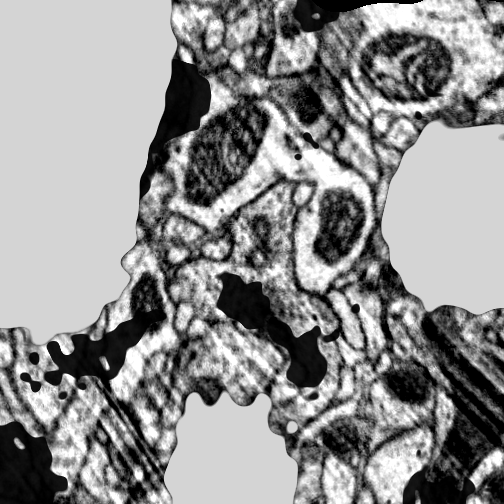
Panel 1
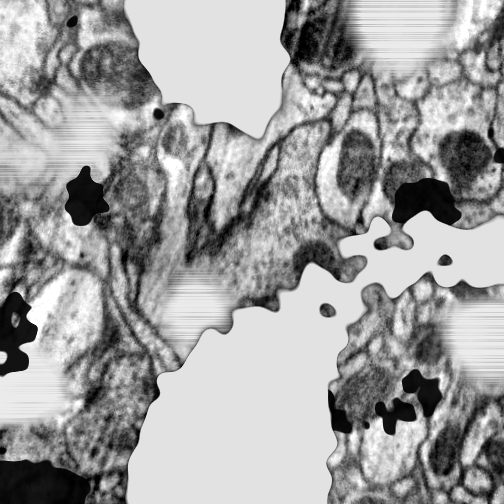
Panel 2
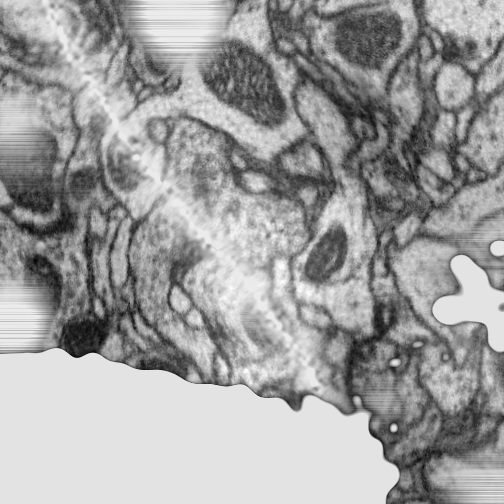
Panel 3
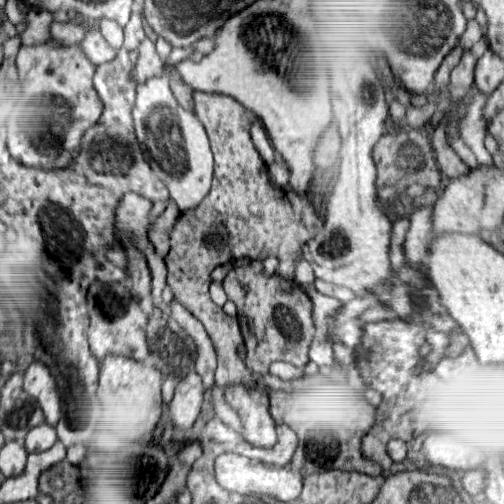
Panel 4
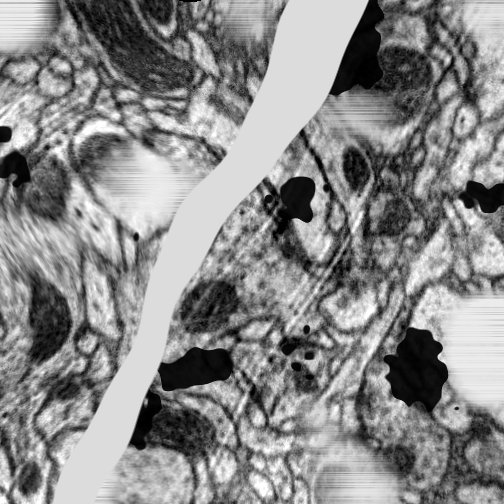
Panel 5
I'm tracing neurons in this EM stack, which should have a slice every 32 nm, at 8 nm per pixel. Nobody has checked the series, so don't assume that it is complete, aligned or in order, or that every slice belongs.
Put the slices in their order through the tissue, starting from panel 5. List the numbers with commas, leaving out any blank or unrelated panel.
5, 2, 4, 3, 1

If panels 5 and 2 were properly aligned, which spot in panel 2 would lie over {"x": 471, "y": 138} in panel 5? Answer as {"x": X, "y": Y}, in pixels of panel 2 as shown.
{"x": 45, "y": 128}

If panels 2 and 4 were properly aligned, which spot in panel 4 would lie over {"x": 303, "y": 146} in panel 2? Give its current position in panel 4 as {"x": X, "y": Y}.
{"x": 222, "y": 120}

